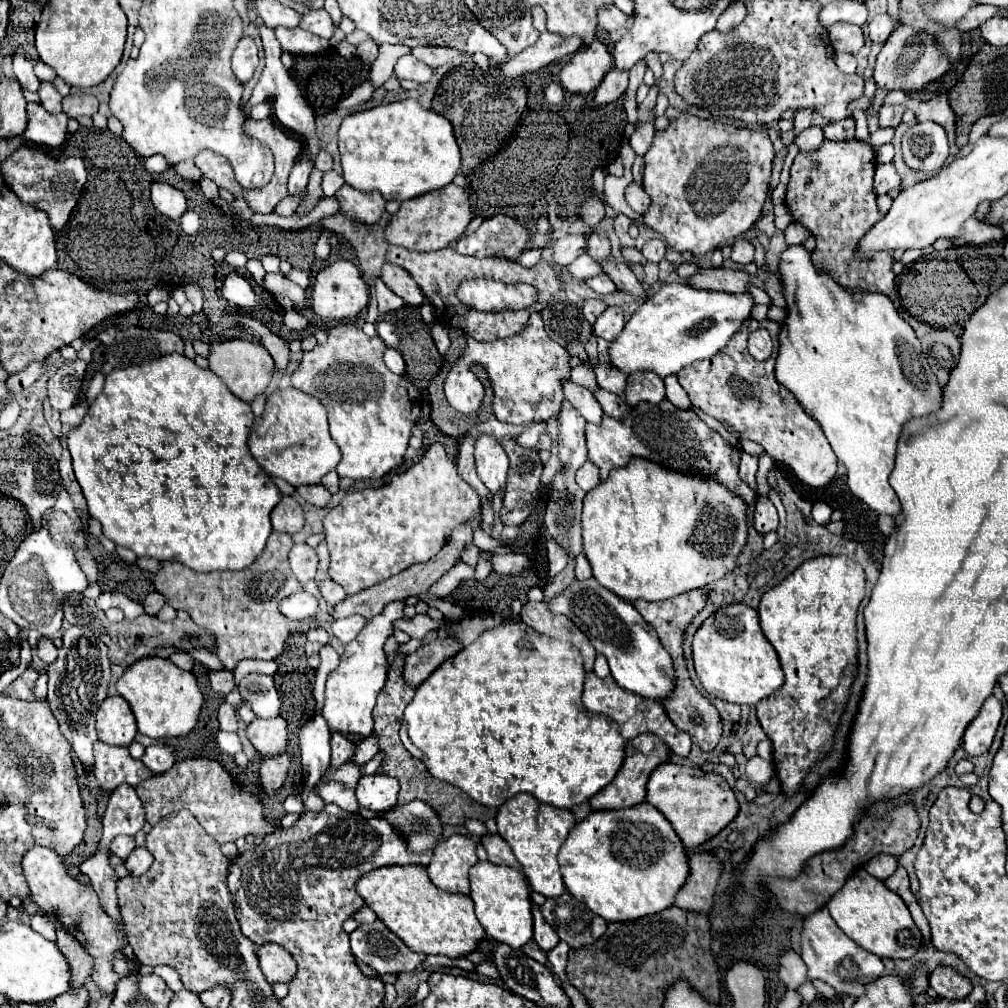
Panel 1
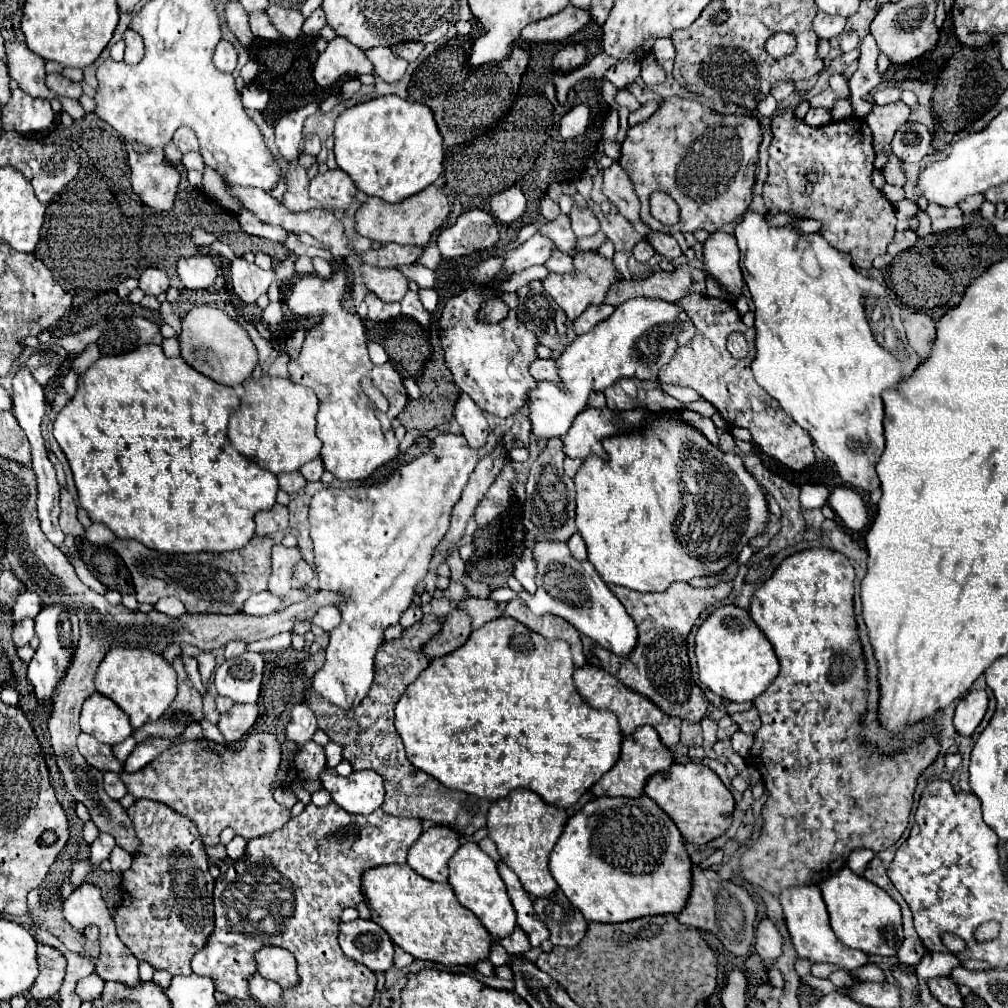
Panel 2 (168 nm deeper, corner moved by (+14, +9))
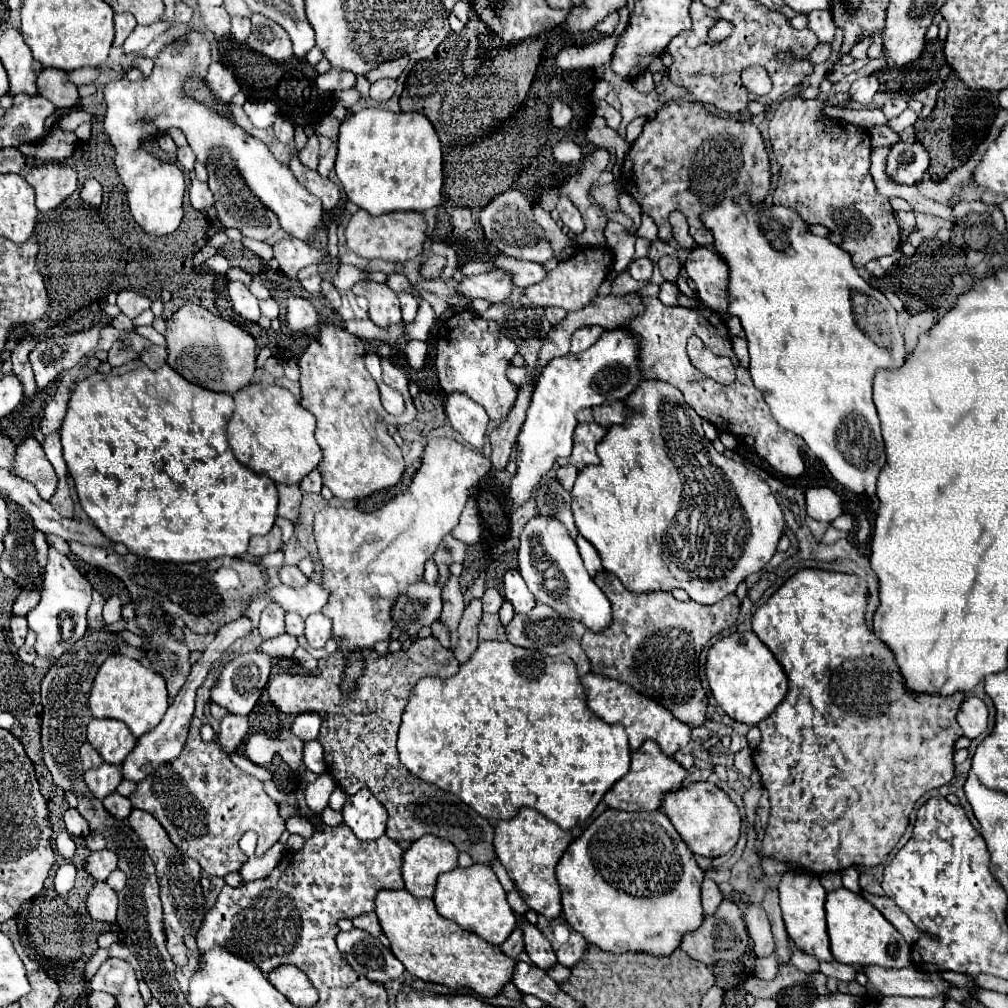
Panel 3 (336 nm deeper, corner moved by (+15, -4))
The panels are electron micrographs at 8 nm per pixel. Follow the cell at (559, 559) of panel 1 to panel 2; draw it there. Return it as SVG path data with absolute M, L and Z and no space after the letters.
M532 546L526 548L520 556L520 560L514 564L514 576L524 586L524 590L528 590L528 592L536 590L536 584L534 584L536 562L534 562L534 548Z

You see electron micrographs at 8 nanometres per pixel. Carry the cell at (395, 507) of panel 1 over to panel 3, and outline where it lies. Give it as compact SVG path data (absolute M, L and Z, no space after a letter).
M435 437L427 441L423 449L421 467L415 473L409 489L397 495L385 507L373 513L363 513L359 509L343 509L343 507L341 509L323 507L315 515L315 539L317 539L319 555L323 561L323 585L331 591L329 603L323 607L323 615L333 621L333 637L341 645L339 651L347 657L343 691L355 689L355 679L361 675L361 669L365 667L361 649L363 647L371 649L377 641L389 639L389 633L393 631L391 607L397 595L403 593L411 583L423 577L425 561L433 557L441 539L459 523L459 515L467 503L473 483L485 477L489 469L491 469L491 463L487 457L467 449L455 439Z

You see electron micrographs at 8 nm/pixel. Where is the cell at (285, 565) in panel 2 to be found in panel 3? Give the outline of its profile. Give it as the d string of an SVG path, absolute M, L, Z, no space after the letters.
M271 603L271 605L267 605L263 609L261 621L259 621L259 627L257 627L263 641L279 637L279 635L285 633L285 621L283 621L283 617L285 617L285 611L279 605L275 605L275 603Z

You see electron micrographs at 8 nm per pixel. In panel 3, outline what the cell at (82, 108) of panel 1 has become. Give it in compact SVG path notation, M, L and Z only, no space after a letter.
M43 69L37 77L37 91L41 97L49 99L57 109L71 109L79 101L77 85L67 79L65 71Z

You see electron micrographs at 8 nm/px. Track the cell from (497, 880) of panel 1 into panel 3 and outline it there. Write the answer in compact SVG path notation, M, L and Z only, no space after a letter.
M471 865L469 869L453 869L439 875L435 895L437 913L449 921L455 921L465 931L471 931L491 945L501 945L515 929L515 915L507 903L507 895L497 879L497 875L485 865Z

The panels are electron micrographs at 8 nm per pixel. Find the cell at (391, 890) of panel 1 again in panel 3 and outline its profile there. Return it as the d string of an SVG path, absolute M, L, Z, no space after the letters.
M381 891L375 899L375 913L391 943L393 955L405 969L429 983L447 985L449 989L471 989L481 997L495 997L513 977L515 959L509 959L501 949L495 949L475 933L469 933L457 923L437 915L431 899L417 899L409 891Z

